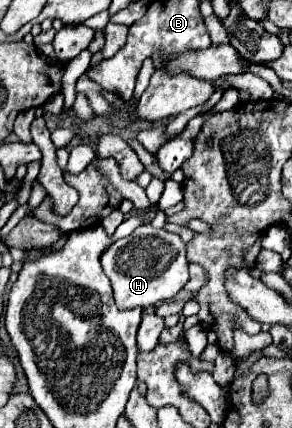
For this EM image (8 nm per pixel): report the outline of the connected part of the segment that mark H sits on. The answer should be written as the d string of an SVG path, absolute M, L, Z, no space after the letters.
M150 223L140 225L128 237L114 241L102 255L102 269L112 283L114 299L120 309L152 307L170 301L190 279L188 265L184 241L174 233L154 229Z

